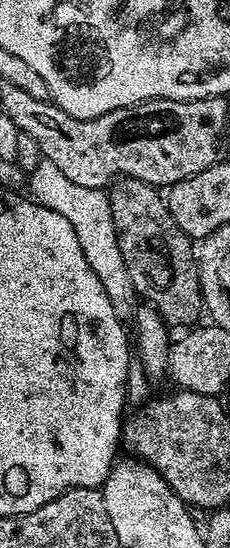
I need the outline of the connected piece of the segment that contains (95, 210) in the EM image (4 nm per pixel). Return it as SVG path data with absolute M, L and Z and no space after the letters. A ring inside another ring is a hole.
M43 158L40 159L38 166L27 177L27 180L28 188L32 191L29 192L31 199L35 200L37 204L62 214L62 218L66 218L66 222L70 222L70 226L74 226L74 234L78 234L78 242L82 246L82 254L86 254L86 262L90 262L90 270L94 270L94 274L98 274L98 282L102 282L104 292L110 298L110 302L117 314L121 318L127 317L128 310L130 312L133 309L136 295L130 282L130 274L126 270L126 266L122 262L122 254L118 250L114 214L110 210L107 191L103 188L78 186L70 178L66 178L66 174L62 174L62 170L58 170L58 166L54 166L54 162Z

